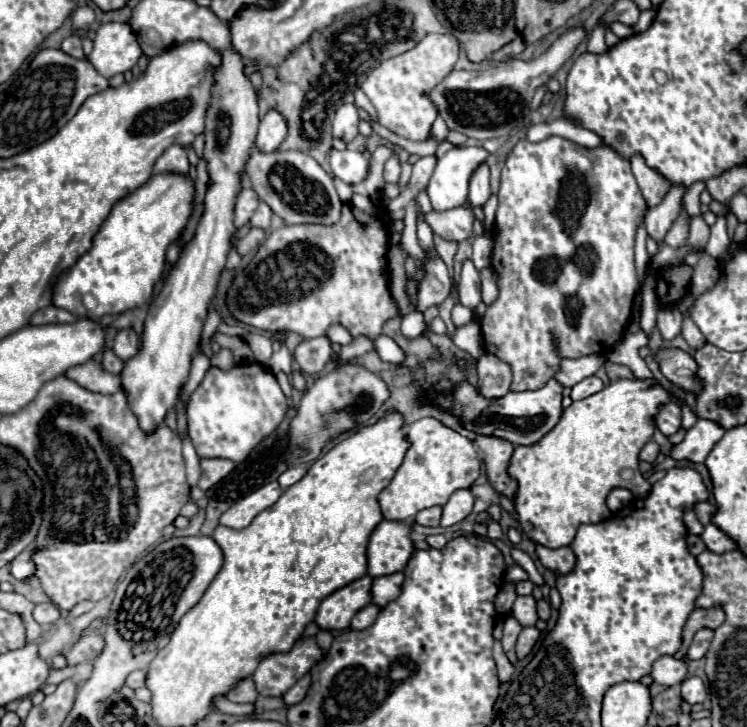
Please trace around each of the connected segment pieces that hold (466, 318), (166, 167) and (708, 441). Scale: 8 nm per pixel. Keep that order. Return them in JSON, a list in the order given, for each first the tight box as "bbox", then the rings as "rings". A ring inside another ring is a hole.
[{"bbox":[452,304,474,328],"rings":[[[456,304],[454,306],[454,310],[452,310],[452,322],[454,322],[456,328],[460,328],[460,326],[472,322],[472,320],[474,320],[474,312],[472,310],[464,308],[462,304]]]},{"bbox":[152,144,190,174],"rings":[[[172,144],[154,164],[154,172],[152,174],[166,174],[166,172],[180,172],[186,174],[190,168],[188,162],[188,148],[186,146],[176,146]]]},{"bbox":[670,420,724,462],"rings":[[[698,420],[684,436],[684,440],[672,446],[670,456],[674,460],[690,460],[704,462],[714,444],[724,436],[724,428],[710,420]]]}]

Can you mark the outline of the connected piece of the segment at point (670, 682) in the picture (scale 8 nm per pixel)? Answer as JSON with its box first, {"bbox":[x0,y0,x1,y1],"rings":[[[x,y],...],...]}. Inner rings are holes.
{"bbox":[652,656,688,686],"rings":[[[660,656],[652,666],[652,680],[662,686],[674,686],[680,684],[686,678],[688,670],[682,660],[676,660],[674,656]]]}

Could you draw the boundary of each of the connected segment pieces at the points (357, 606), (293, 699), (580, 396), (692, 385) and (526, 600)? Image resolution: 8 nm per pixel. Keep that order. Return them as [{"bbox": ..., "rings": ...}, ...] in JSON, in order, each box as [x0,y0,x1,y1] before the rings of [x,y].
[{"bbox":[314,576,372,630],"rings":[[[364,576],[352,584],[336,590],[328,598],[324,598],[318,608],[316,620],[314,620],[318,624],[318,628],[346,630],[350,626],[352,616],[372,602],[370,586],[372,586],[372,578]]]},{"bbox":[284,674,310,706],"rings":[[[306,674],[304,678],[300,678],[300,682],[296,682],[296,684],[294,684],[286,694],[284,694],[284,702],[286,702],[288,706],[300,702],[300,700],[306,696],[308,686],[310,686],[310,674]]]},{"bbox":[570,376,604,400],"rings":[[[588,376],[588,378],[584,378],[582,382],[578,382],[576,386],[572,386],[572,394],[570,394],[570,398],[572,398],[572,400],[584,400],[584,398],[588,398],[588,396],[600,392],[602,388],[604,388],[604,384],[602,384],[600,378],[596,378],[596,376]]]},{"bbox":[654,348,698,392],"rings":[[[660,348],[654,352],[654,360],[658,362],[660,372],[676,386],[696,392],[698,378],[696,378],[696,362],[694,358],[682,348]]]},{"bbox":[512,596,538,626],"rings":[[[518,596],[516,602],[514,602],[514,606],[512,606],[512,616],[514,616],[522,626],[534,626],[536,620],[538,620],[534,596]]]}]

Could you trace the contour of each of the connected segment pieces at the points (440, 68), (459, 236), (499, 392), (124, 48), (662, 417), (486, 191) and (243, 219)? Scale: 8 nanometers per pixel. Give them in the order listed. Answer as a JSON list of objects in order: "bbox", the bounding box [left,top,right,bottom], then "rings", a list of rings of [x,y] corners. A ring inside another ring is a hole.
[{"bbox":[362,34,460,142],"rings":[[[426,34],[412,50],[388,58],[374,68],[362,84],[364,94],[376,108],[378,122],[402,138],[422,142],[432,136],[432,124],[438,116],[436,104],[430,100],[432,86],[442,82],[456,66],[460,44],[452,34]]]},{"bbox":[424,206,474,242],"rings":[[[460,206],[444,212],[436,212],[436,210],[428,212],[424,214],[424,220],[430,224],[432,232],[438,234],[440,238],[462,242],[472,234],[474,214],[466,206]]]},{"bbox":[478,354,512,398],"rings":[[[482,354],[478,358],[478,388],[486,398],[500,398],[510,390],[512,370],[506,362],[500,362],[494,354]]]},{"bbox":[88,22,142,76],"rings":[[[110,22],[100,26],[94,38],[94,50],[88,62],[104,76],[124,74],[132,70],[142,58],[136,32],[128,22]]]},{"bbox":[654,400,680,436],"rings":[[[670,400],[668,404],[662,404],[654,420],[664,436],[674,434],[680,428],[680,406],[674,400]]]},{"bbox":[468,162,490,206],"rings":[[[482,162],[470,178],[468,200],[474,206],[484,206],[488,198],[490,198],[490,168],[486,162]]]},{"bbox":[234,190,258,228],"rings":[[[240,190],[238,198],[236,198],[236,206],[234,206],[234,228],[242,228],[244,224],[250,222],[256,206],[258,206],[258,194],[254,190]]]}]

